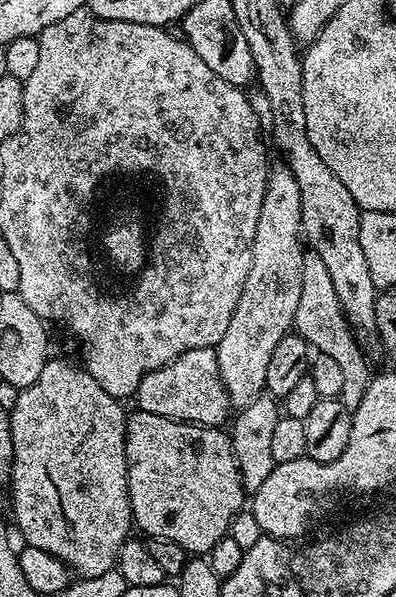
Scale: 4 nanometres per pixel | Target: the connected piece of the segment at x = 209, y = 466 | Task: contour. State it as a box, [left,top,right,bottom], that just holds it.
[125,409,245,557]

